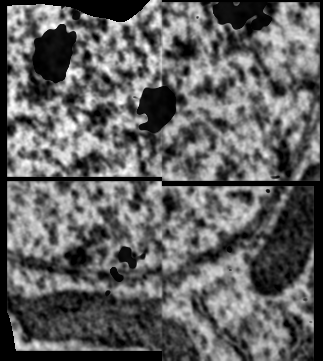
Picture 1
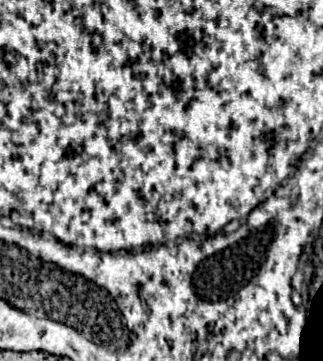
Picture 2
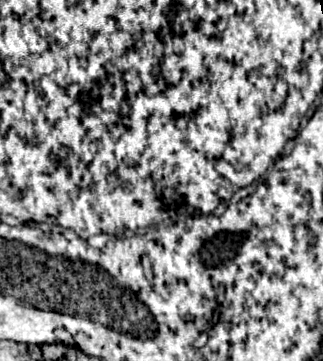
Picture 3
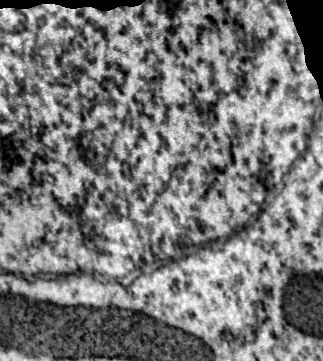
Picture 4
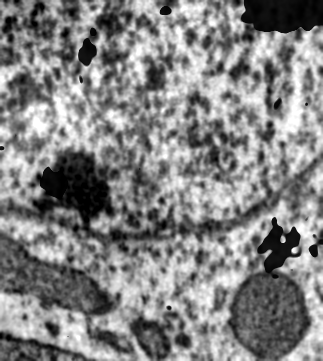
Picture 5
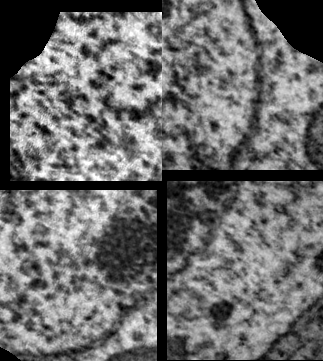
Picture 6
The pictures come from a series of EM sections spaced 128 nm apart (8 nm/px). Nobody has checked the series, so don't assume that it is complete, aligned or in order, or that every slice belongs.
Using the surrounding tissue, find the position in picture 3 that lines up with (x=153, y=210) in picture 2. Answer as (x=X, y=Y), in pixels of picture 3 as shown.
(x=154, y=188)

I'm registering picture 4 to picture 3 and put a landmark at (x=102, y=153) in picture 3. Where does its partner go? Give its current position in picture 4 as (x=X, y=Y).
(x=115, y=193)

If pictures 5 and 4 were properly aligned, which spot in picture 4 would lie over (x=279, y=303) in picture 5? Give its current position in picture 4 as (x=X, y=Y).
(x=318, y=288)

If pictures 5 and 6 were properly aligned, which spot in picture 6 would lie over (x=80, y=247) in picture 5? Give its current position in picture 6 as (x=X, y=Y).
(x=195, y=276)

